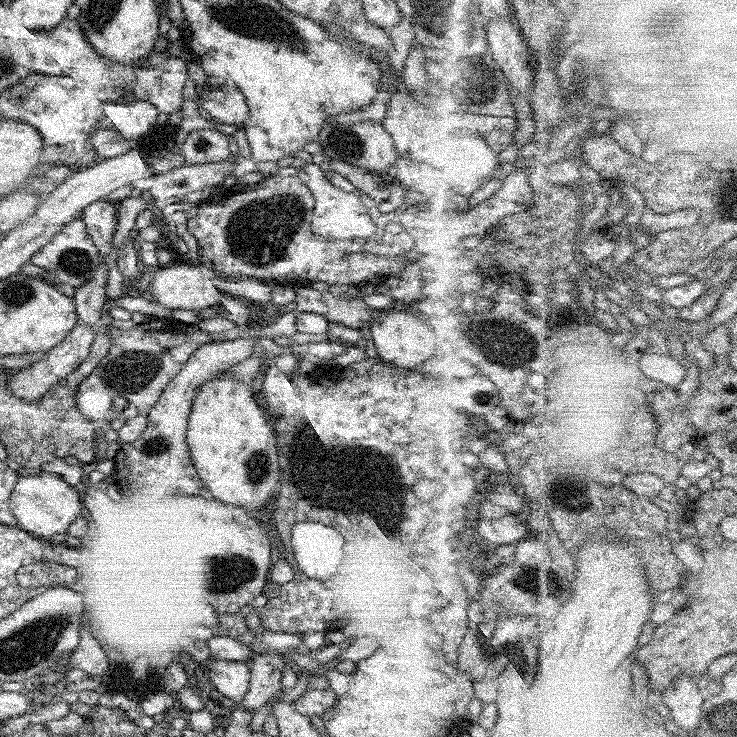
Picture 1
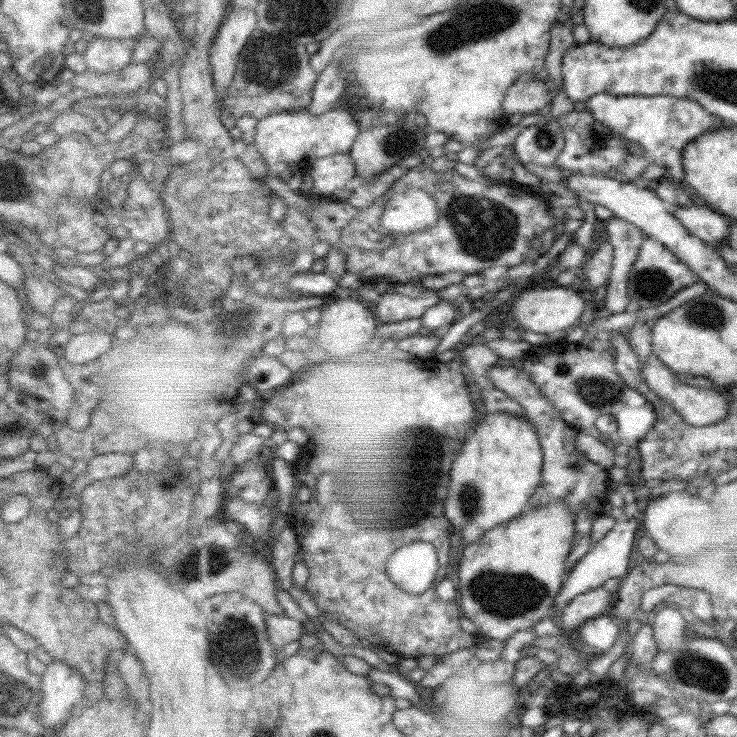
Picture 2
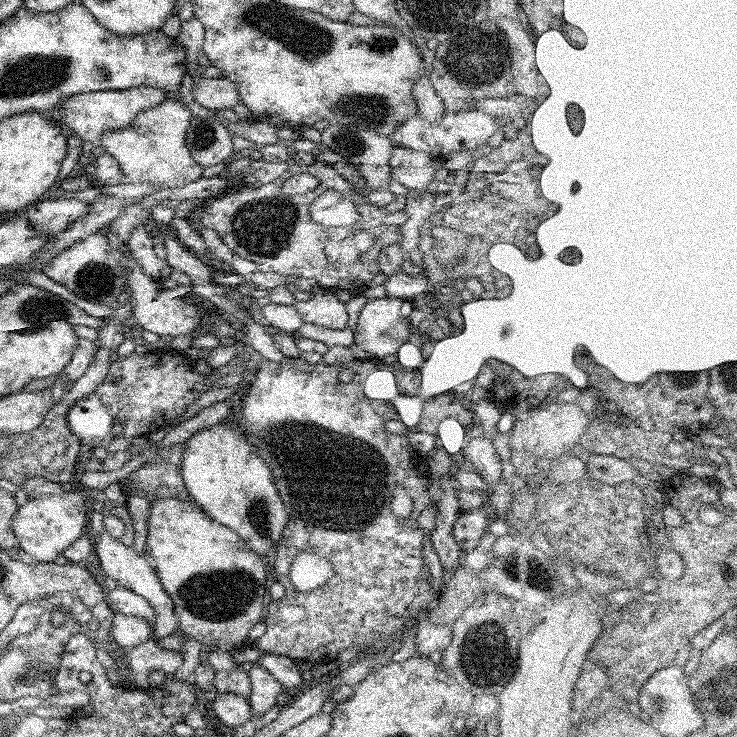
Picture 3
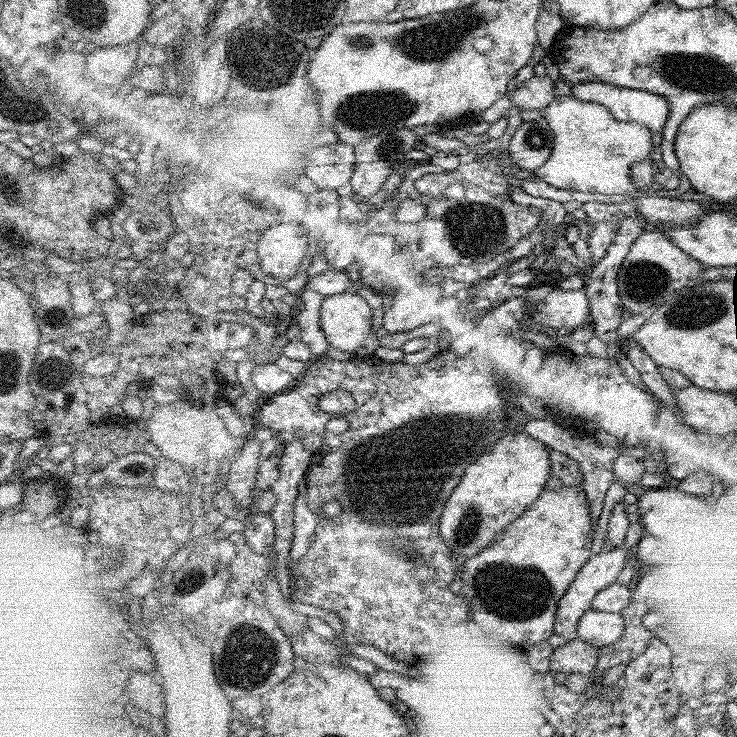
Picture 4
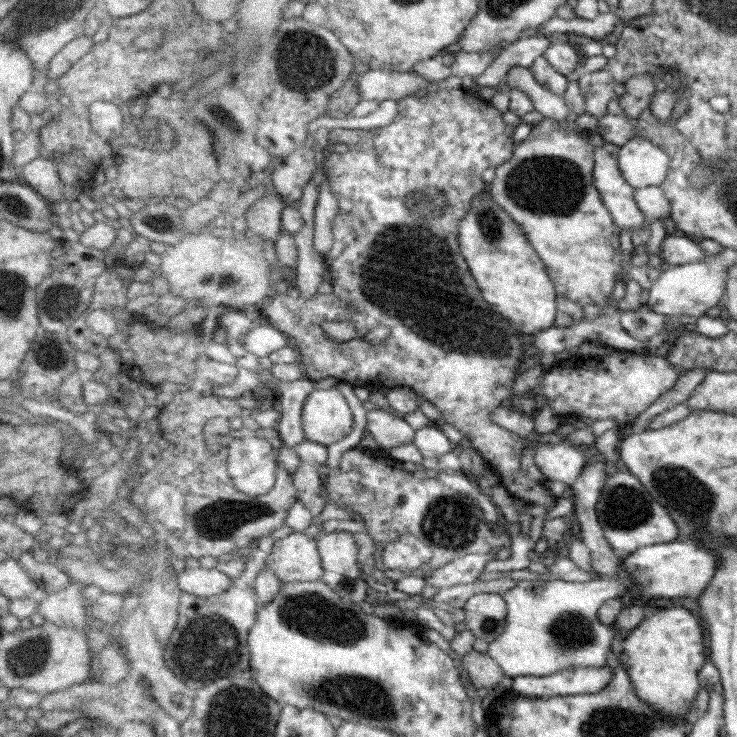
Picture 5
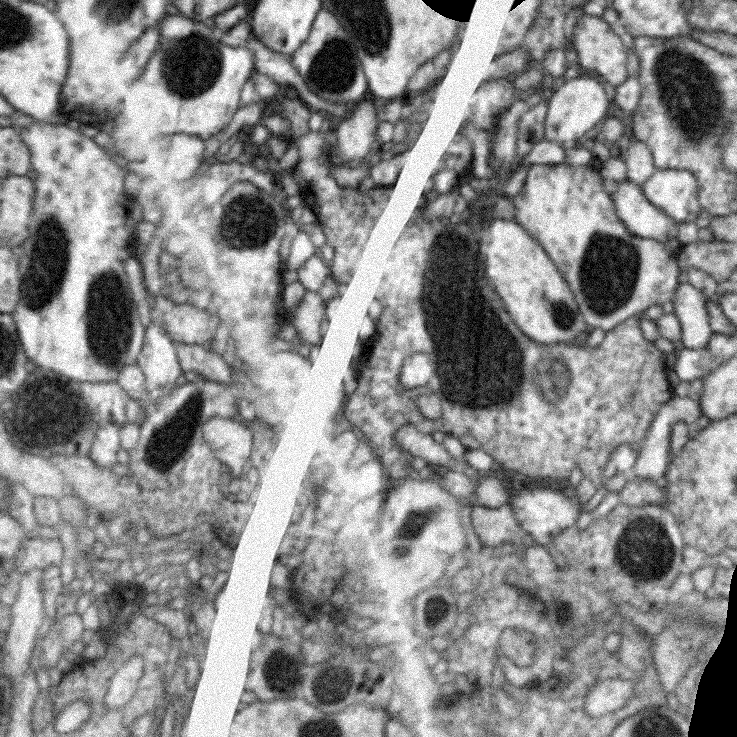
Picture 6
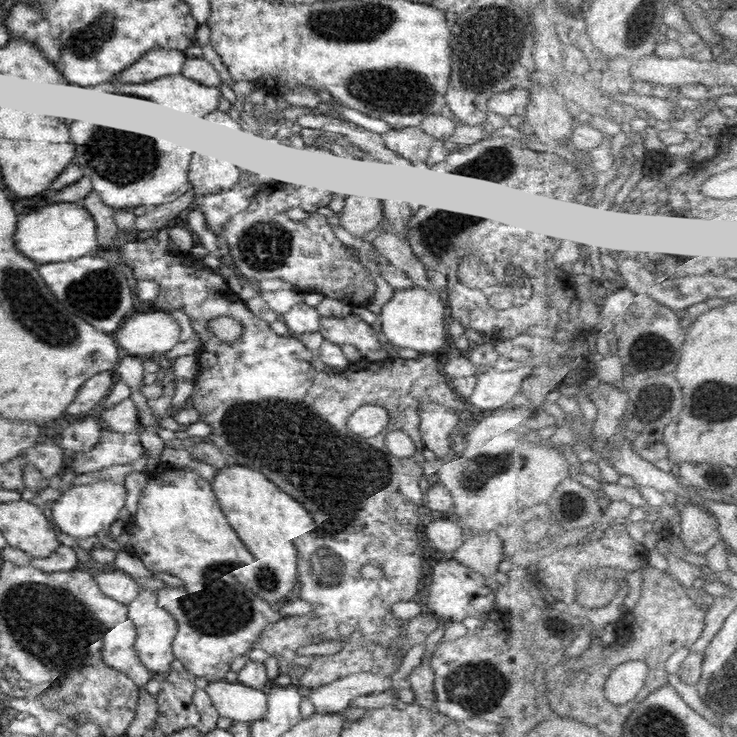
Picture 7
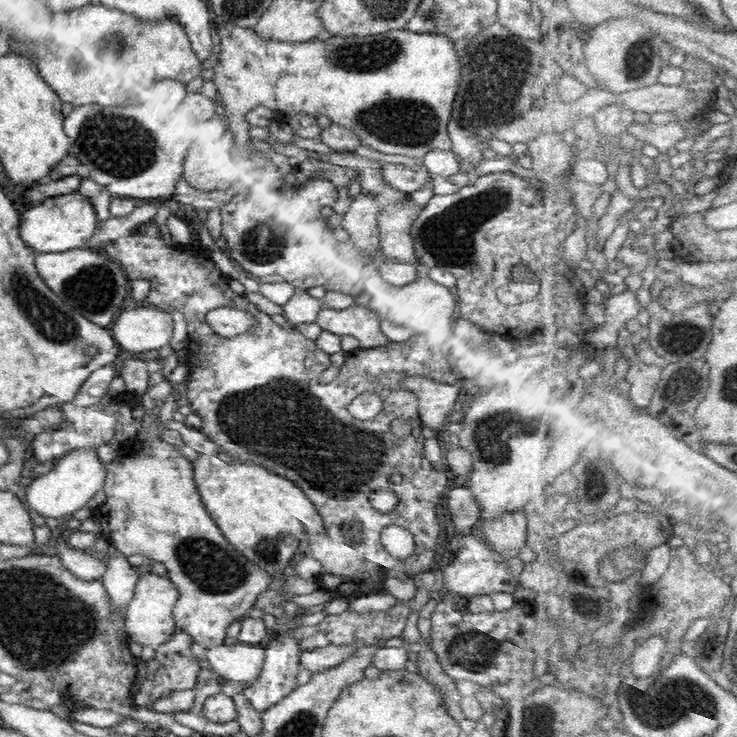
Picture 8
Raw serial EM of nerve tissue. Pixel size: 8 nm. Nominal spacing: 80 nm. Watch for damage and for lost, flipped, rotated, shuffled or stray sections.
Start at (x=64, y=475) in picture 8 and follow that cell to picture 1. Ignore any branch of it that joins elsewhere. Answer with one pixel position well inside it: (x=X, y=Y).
(x=43, y=505)

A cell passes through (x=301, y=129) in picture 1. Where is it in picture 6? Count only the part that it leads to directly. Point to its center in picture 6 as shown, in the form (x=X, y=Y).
(x=75, y=316)

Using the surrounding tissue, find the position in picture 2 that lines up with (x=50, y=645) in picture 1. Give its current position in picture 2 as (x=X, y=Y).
(x=676, y=666)

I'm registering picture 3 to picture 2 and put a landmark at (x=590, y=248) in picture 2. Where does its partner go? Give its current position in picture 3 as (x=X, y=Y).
(x=157, y=245)

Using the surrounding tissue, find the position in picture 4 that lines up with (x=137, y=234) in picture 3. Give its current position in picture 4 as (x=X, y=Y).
(x=604, y=234)

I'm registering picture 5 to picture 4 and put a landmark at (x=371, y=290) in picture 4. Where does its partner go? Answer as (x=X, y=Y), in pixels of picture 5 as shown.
(x=347, y=448)

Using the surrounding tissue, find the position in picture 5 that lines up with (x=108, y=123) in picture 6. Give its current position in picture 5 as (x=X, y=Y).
(x=494, y=696)

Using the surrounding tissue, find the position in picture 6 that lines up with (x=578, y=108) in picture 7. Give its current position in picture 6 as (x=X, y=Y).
(x=93, y=517)

